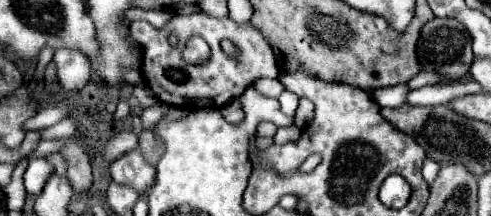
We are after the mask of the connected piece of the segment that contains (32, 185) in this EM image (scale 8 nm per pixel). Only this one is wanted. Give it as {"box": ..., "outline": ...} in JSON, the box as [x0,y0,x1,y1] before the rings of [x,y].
{"box":[24,159,54,195],"outline":[[[34,159],[28,163],[28,169],[24,173],[24,187],[26,187],[26,193],[30,195],[38,195],[42,191],[42,185],[46,183],[46,179],[54,173],[54,167],[44,159]]]}

